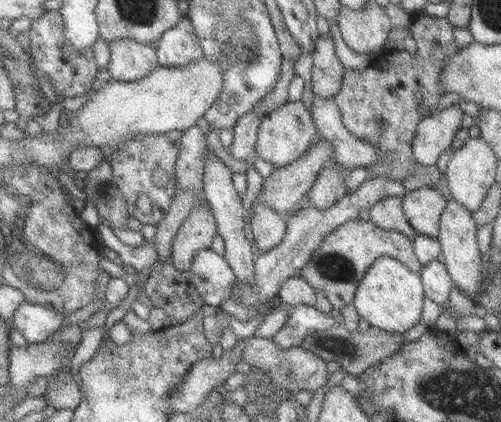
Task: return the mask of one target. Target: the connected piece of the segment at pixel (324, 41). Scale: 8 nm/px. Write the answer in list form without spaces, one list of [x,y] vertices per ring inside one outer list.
[[[320,35],[312,53],[312,91],[319,97],[334,98],[342,88],[347,69],[343,67],[337,53],[332,35]]]

